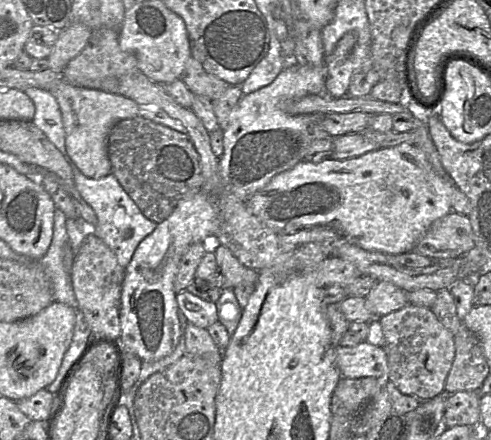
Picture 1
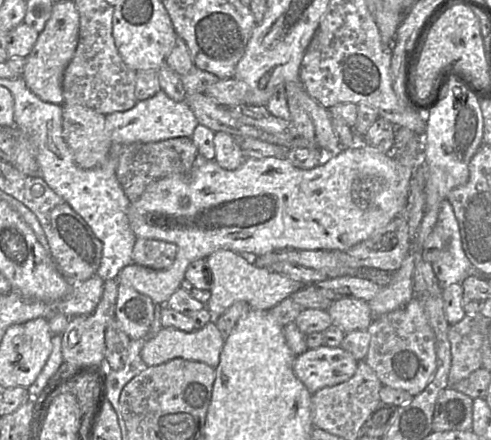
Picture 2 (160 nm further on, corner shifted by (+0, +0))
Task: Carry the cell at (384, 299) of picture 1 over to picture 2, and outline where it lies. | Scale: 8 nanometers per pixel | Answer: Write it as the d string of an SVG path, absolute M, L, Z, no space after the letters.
M353 297L336 299L326 309L333 325L345 333L355 330L366 330L374 320L368 301Z

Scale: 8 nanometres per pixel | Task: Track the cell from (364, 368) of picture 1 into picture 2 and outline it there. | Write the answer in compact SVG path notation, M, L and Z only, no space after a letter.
M319 346L297 355L293 370L297 378L313 395L322 388L350 379L357 369L358 360L340 346Z

